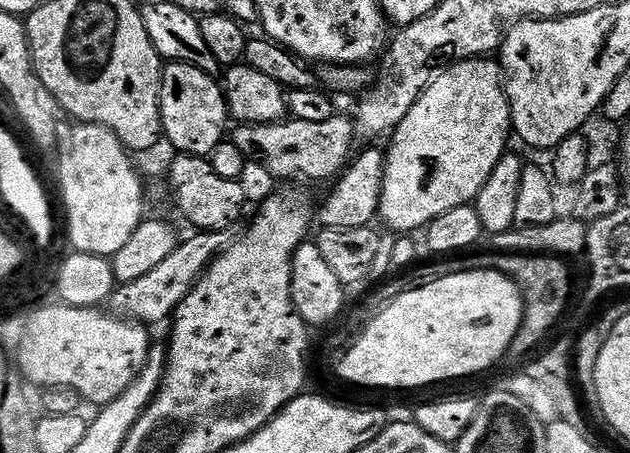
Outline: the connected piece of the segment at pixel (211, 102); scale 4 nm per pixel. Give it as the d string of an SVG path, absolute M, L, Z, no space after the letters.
M171 60L163 67L163 82L159 85L159 107L163 121L163 134L176 146L176 151L185 154L207 156L224 141L223 125L229 122L227 99L223 87L211 74L203 71L202 65L191 60Z

